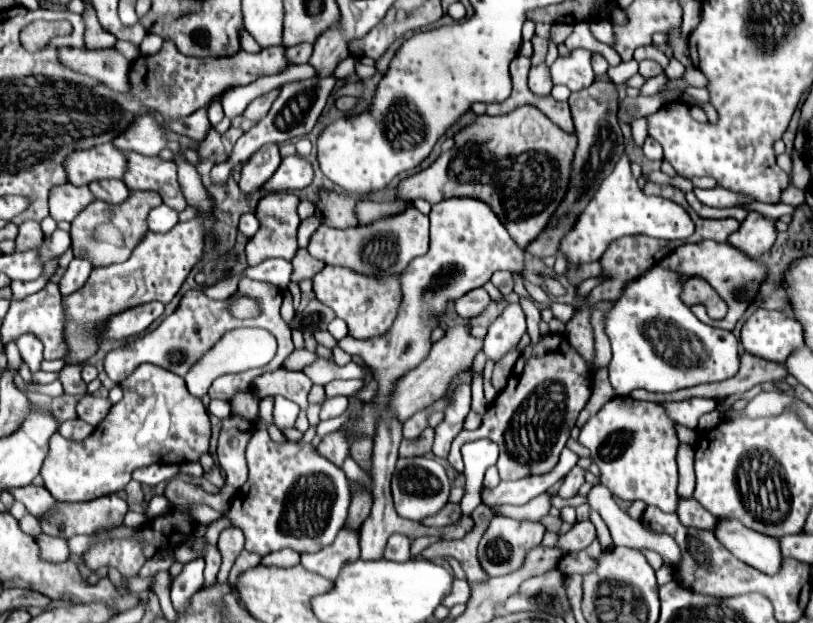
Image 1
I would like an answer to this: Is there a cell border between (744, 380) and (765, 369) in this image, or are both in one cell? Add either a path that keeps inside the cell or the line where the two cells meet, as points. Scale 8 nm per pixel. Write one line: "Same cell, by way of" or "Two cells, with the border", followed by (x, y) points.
Same cell, by way of (745, 382)

